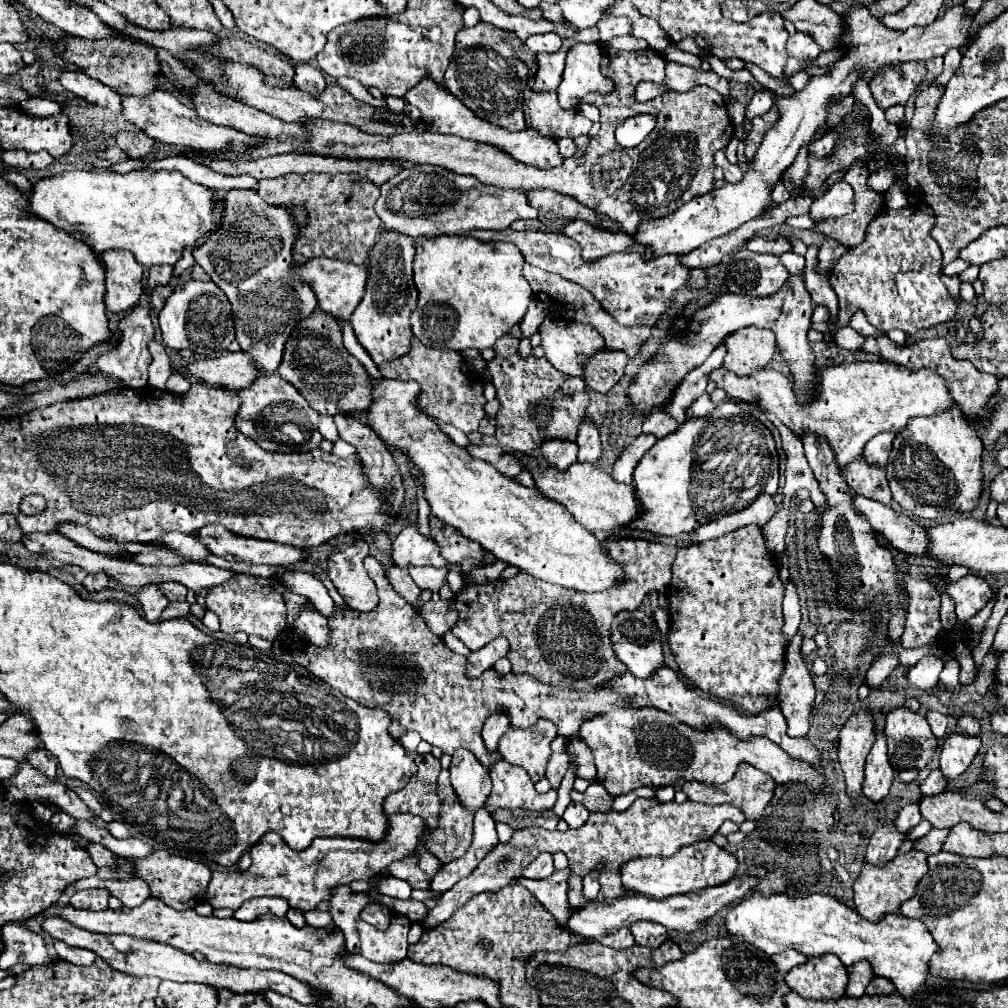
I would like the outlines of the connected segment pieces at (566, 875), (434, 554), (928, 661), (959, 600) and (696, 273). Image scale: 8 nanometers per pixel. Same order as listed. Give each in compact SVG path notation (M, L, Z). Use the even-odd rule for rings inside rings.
M562 869L562 871L554 871L552 877L542 879L542 881L532 881L532 879L524 879L520 877L518 883L524 885L554 917L556 921L566 927L570 905L568 905L568 879L570 879L570 869Z
M416 523L406 525L402 533L396 537L392 545L392 563L396 567L420 567L420 565L434 565L434 567L452 567L438 551L438 545L418 533Z
M924 657L914 667L910 667L908 679L918 689L930 693L936 687L936 683L938 683L938 675L940 675L942 667L944 667L944 663L942 663L940 657Z
M966 575L960 581L946 585L946 589L956 601L956 615L960 621L974 617L992 599L990 585L974 575Z
M690 269L688 287L692 287L692 289L704 289L706 283L708 283L708 279L706 279L706 271L704 269Z

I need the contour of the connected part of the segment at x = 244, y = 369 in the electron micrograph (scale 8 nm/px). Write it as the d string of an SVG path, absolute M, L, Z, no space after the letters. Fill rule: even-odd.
M244 351L228 353L218 359L194 361L188 365L188 373L192 375L192 381L196 379L200 383L228 387L232 391L246 389L258 377L266 375L266 373L260 373L260 369L252 365L252 359Z

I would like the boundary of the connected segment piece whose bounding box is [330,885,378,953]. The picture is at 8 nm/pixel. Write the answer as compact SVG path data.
M342 885L334 891L330 899L330 915L334 917L334 923L344 931L346 937L346 947L350 953L358 953L358 921L360 921L360 911L368 903L378 903L374 901L368 893L354 893L348 885Z

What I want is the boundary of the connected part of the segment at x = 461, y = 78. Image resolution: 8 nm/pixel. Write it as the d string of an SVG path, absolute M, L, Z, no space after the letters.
M480 21L476 27L464 27L456 35L456 51L444 75L444 83L448 91L458 97L476 117L508 131L522 131L526 129L522 91L528 83L530 69L502 37L504 31L492 27L490 23Z

